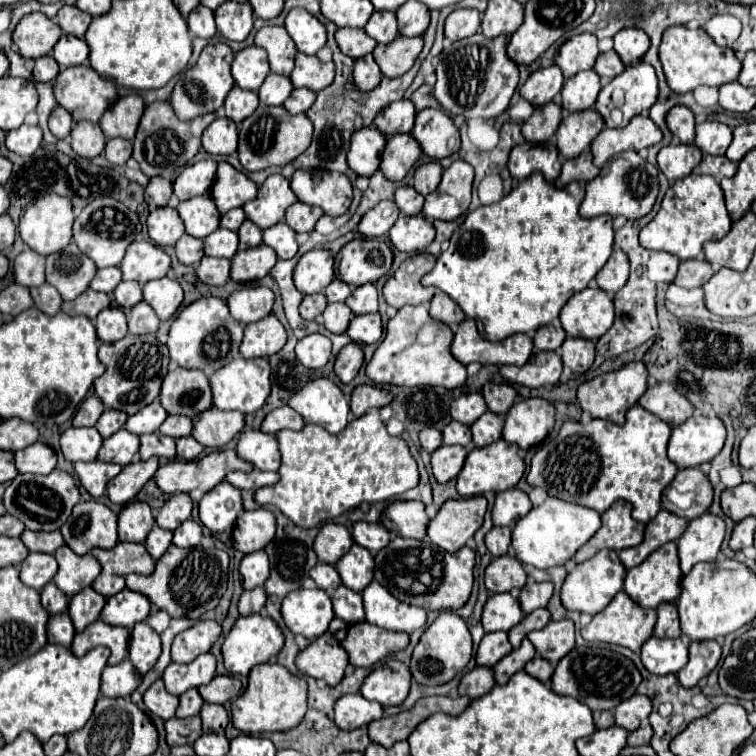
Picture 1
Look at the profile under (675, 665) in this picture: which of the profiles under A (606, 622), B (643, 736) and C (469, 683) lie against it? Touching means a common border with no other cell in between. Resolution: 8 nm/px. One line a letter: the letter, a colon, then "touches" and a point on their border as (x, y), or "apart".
A: touches (643, 643)
B: apart
C: apart

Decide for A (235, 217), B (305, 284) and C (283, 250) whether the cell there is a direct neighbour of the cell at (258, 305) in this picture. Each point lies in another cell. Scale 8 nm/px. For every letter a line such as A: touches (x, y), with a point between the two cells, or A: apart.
A: apart
B: apart
C: apart

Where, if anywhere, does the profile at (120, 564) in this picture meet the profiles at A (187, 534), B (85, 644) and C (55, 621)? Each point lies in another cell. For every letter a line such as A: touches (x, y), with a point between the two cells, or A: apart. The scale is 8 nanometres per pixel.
A: apart
B: apart
C: apart

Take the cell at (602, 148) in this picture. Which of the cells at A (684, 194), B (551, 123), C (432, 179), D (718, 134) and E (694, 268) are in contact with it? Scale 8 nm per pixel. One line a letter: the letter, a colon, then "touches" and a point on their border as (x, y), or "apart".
A: apart
B: apart
C: apart
D: apart
E: apart

